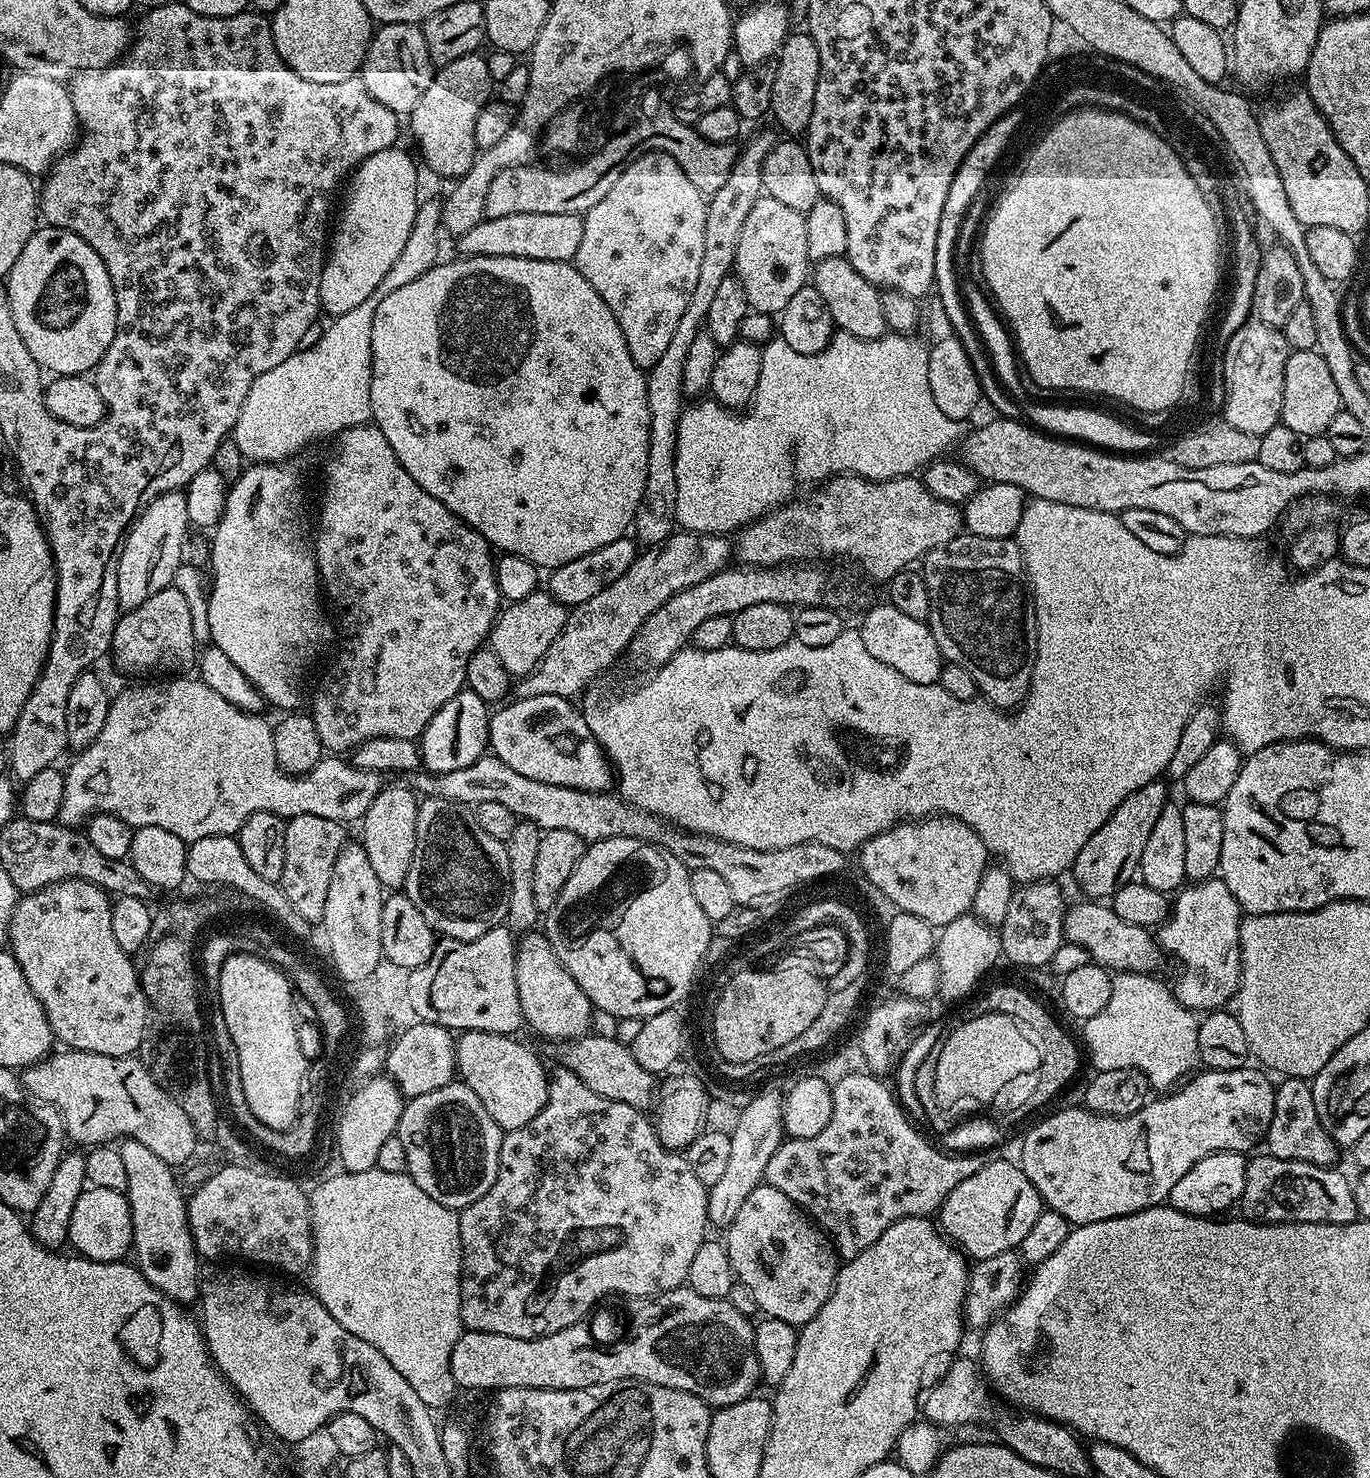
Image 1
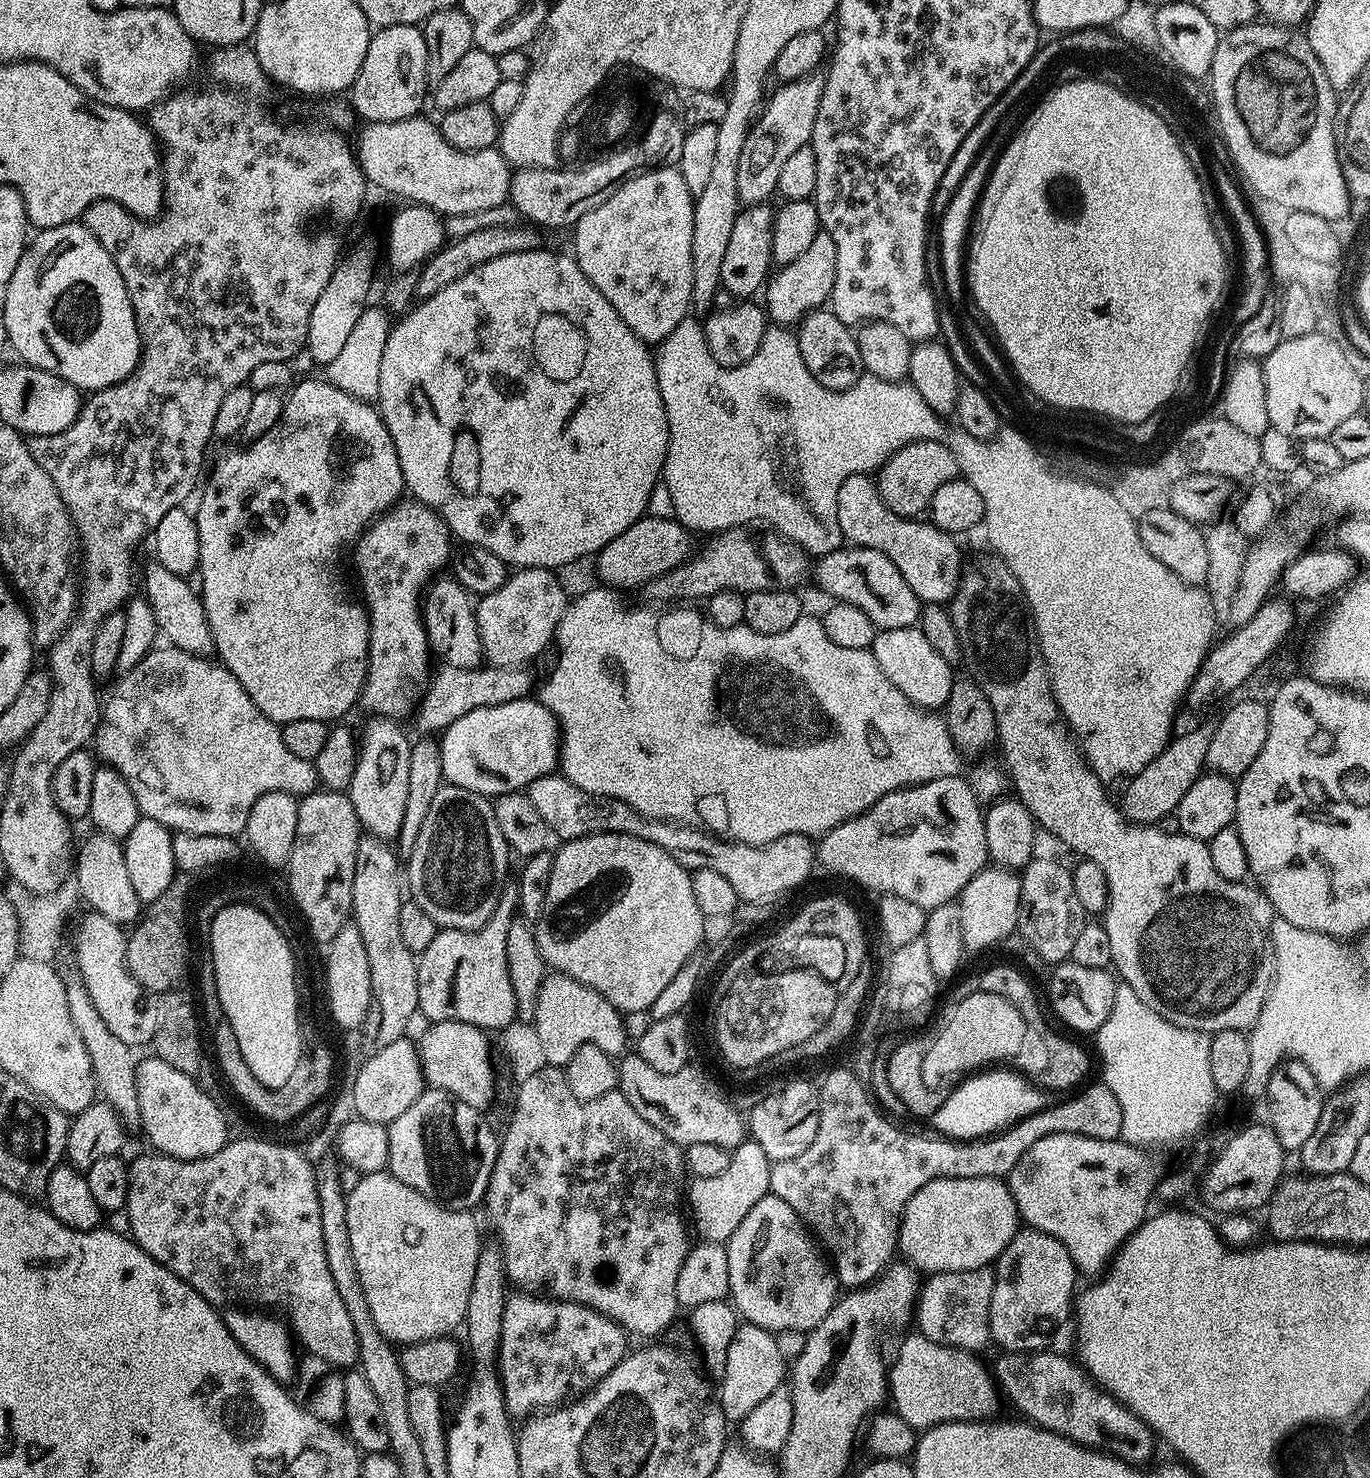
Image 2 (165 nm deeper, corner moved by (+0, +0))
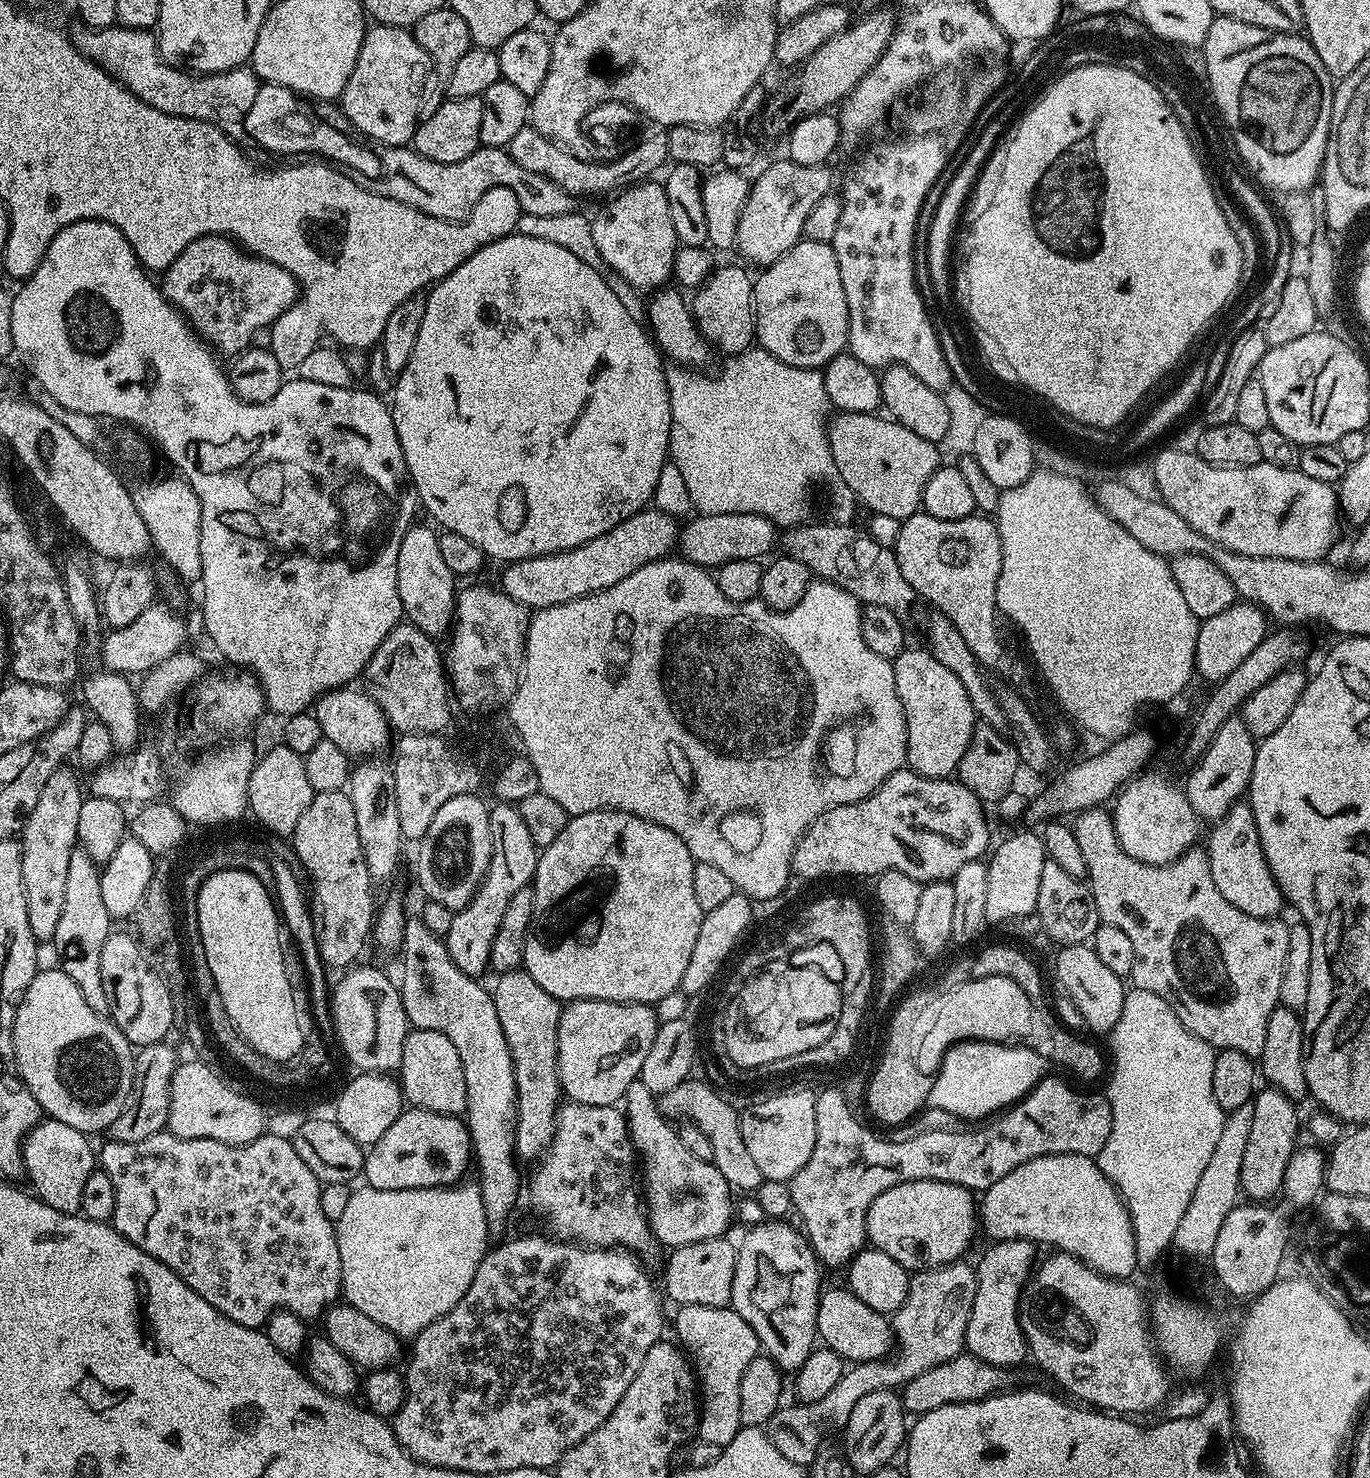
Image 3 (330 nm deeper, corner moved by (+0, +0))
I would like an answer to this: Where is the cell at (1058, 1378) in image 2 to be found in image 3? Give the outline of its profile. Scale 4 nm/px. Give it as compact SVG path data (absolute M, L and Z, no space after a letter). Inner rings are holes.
M961 1354L950 1358L950 1362L942 1362L942 1366L934 1366L918 1378L914 1378L902 1389L902 1399L905 1413L923 1414L930 1410L938 1410L938 1406L961 1404L971 1400L985 1400L1009 1387L1009 1369L999 1368L990 1362L982 1362L971 1354Z

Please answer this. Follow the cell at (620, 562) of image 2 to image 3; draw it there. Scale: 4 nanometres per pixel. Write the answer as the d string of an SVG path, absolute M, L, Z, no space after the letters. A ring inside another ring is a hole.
M696 514L693 517L685 528L683 525L679 529L678 552L700 568L715 570L726 562L738 562L738 558L760 560L776 544L777 524L760 514Z

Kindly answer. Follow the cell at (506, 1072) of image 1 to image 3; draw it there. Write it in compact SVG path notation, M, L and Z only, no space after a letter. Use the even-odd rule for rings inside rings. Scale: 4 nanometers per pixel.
M412 1028L404 1039L398 1083L404 1099L411 1107L425 1108L438 1114L460 1116L466 1106L466 1074L462 1074L462 1058L454 1050L454 1042L438 1030Z

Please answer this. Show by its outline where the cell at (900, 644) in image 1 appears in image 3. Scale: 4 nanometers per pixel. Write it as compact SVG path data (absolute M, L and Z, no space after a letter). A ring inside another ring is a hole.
M924 646L905 647L891 665L894 690L898 690L898 702L902 702L906 718L907 767L930 778L943 780L951 777L959 769L962 754L966 754L966 746L970 746L972 732L978 723L966 686L962 686L953 672L946 670L946 666L942 666L942 662L938 662L938 658L934 658L934 654Z

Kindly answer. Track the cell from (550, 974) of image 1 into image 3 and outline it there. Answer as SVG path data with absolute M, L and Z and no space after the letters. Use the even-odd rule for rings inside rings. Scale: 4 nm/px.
M574 1000L565 1003L558 1022L558 1078L561 1093L573 1104L616 1106L623 1101L630 1082L638 1079L646 1053L654 1046L658 1027L656 1009L650 1004L623 1004L609 1000Z

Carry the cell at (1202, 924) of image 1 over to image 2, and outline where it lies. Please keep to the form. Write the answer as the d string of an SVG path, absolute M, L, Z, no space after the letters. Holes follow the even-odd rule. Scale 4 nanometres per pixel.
M999 558L991 559L986 561L985 564L974 565L969 572L967 569L961 575L960 582L956 585L956 595L950 601L950 611L956 636L960 639L960 645L964 651L963 663L968 664L969 670L972 671L969 672L971 679L975 680L976 685L982 690L982 694L986 694L986 698L990 698L990 706L994 706L998 748L1004 751L1005 765L1003 764L1003 767L1006 769L1006 776L1011 787L1012 784L1016 787L1015 795L1025 804L1037 825L1043 831L1045 828L1050 835L1057 836L1070 851L1077 852L1077 857L1093 860L1098 862L1098 866L1102 866L1104 877L1108 883L1108 906L1102 913L1102 923L1110 938L1111 967L1114 969L1115 975L1123 983L1129 984L1134 990L1134 994L1138 994L1138 998L1142 998L1142 1002L1146 1002L1146 1006L1150 1006L1150 1010L1162 1014L1162 1018L1174 1022L1174 1026L1182 1026L1195 1032L1211 1034L1222 1030L1243 1032L1251 1029L1262 1010L1264 999L1268 997L1274 979L1273 965L1271 963L1264 964L1264 956L1266 960L1270 952L1269 944L1274 919L1271 902L1268 901L1259 887L1253 886L1251 883L1248 883L1249 885L1239 884L1236 880L1227 880L1216 869L1216 860L1212 857L1211 850L1208 849L1211 847L1205 841L1185 836L1181 831L1166 833L1159 826L1134 824L1125 817L1123 811L1118 807L1117 801L1115 804L1108 797L1108 792L1104 789L1107 788L1105 781L1092 771L1092 767L1084 759L1081 745L1074 739L1068 725L1064 723L1061 717L1060 708L1056 705L1056 699L1052 693L1052 679L1048 677L1048 667L1036 637L1032 612L1028 608L1028 600L1024 596L1022 586L1016 575L1005 566L1003 560Z

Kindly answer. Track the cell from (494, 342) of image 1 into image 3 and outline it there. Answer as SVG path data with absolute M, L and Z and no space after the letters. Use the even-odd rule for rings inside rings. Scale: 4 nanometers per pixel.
M513 234L501 240L484 244L477 252L470 254L470 258L466 258L466 262L462 262L462 266L458 266L446 278L442 278L434 285L426 296L426 315L423 316L422 326L418 329L418 343L414 345L414 354L410 354L410 362L406 362L404 369L395 377L394 387L390 392L391 396L390 407L394 430L398 434L398 442L402 446L402 454L406 458L408 479L418 500L418 495L420 495L425 510L437 520L435 523L443 531L462 534L462 538L470 538L470 542L474 542L474 546L478 546L478 550L482 550L485 557L492 559L493 556L494 559L500 560L499 562L525 560L542 554L570 550L574 546L582 546L582 542L590 542L590 538L598 538L598 534L606 534L606 530L614 530L614 526L618 526L618 522L630 518L635 512L643 512L645 508L649 507L651 500L648 499L652 495L655 497L660 487L658 474L662 474L662 466L669 459L670 394L668 393L666 364L662 359L660 349L656 347L653 337L646 331L645 325L641 321L630 318L630 314L625 311L625 307L621 305L617 296L610 290L610 287L606 286L598 269L586 266L586 262L566 250L565 247L558 246L557 243L546 242L541 238Z

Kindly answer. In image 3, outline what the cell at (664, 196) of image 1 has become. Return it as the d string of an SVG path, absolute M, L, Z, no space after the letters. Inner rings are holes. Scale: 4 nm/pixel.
M663 183L631 185L617 191L608 202L608 208L591 217L594 243L604 259L604 265L617 271L641 294L652 294L663 289L673 279L672 267L678 249Z

